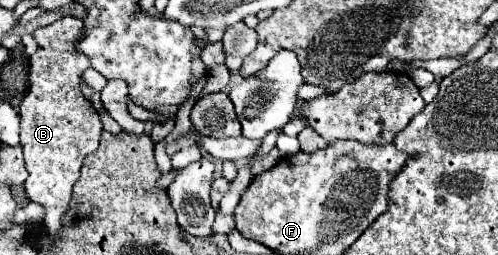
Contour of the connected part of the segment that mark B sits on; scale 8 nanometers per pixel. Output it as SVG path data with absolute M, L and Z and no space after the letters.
M65 16L31 34L39 48L29 58L29 90L19 104L21 146L29 172L23 186L27 198L45 208L43 224L51 236L57 236L61 230L61 216L71 202L73 184L79 180L83 158L97 150L103 130L99 114L91 110L91 102L83 98L79 86L81 74L89 68L87 58L75 50L81 28L81 20Z

